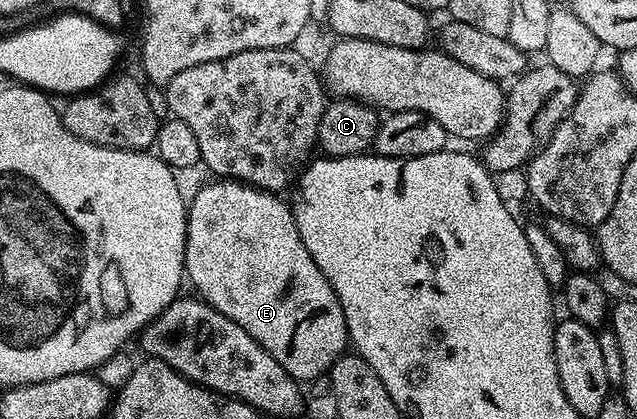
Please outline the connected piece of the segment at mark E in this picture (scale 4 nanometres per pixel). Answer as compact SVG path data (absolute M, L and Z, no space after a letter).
M218 178L215 184L206 184L191 199L186 217L186 271L185 275L194 283L199 297L212 305L224 318L232 318L236 326L244 326L248 334L295 381L314 380L318 375L329 373L339 356L347 351L348 337L344 310L320 266L312 262L308 246L296 230L291 205L282 201L281 195L263 192L239 180Z

